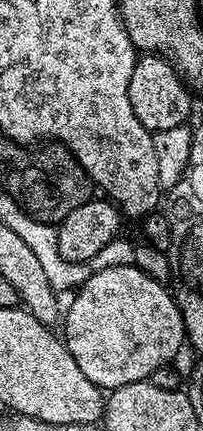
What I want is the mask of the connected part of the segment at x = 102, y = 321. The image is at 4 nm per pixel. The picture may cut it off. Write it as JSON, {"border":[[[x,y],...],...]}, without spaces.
{"border":[[[136,265],[105,267],[85,284],[76,288],[73,304],[63,315],[65,348],[75,357],[75,365],[83,369],[87,381],[102,389],[116,389],[132,383],[144,383],[165,364],[172,364],[186,342],[187,332],[178,300],[169,296],[166,284],[143,273]]]}

